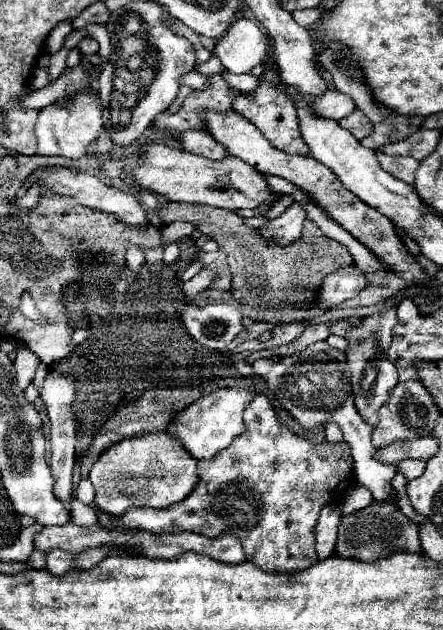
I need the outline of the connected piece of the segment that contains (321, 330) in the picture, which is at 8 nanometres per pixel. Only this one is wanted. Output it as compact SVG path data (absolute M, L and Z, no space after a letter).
M335 321L329 322L329 324L317 324L317 326L307 326L299 338L295 338L293 342L285 344L285 346L277 346L277 348L267 348L267 350L259 350L259 352L253 352L251 356L245 358L247 364L253 364L255 360L259 358L271 358L271 356L291 356L291 354L297 354L301 350L305 350L309 344L313 342L319 342L319 340L327 340L329 338L329 328Z

